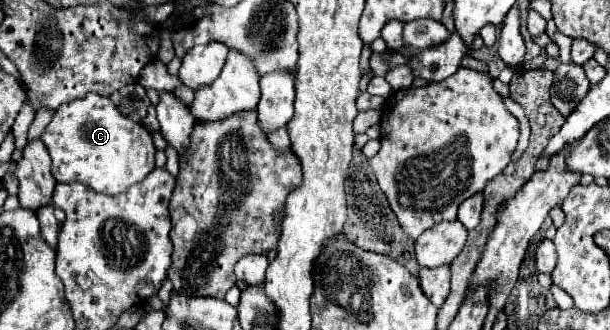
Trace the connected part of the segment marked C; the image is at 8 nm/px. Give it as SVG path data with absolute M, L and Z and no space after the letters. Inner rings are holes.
M93 92L55 110L41 140L53 160L51 172L57 182L81 182L109 196L125 192L155 168L151 134L141 124L123 116L107 96L97 96Z

